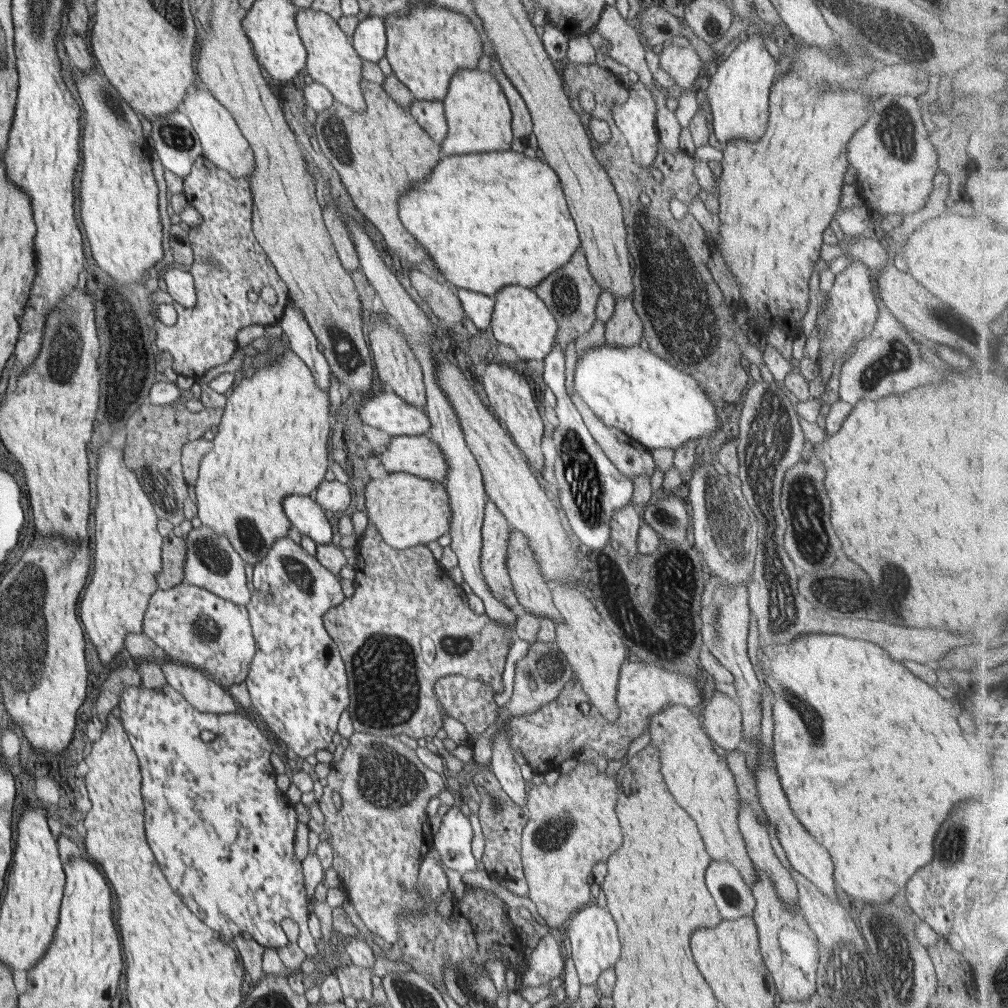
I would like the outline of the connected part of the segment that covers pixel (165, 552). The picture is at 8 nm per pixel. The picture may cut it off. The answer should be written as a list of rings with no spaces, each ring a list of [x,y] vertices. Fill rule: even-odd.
[[[170,534],[163,538],[161,550],[162,566],[156,575],[157,584],[162,590],[168,590],[184,582],[184,563],[187,544],[184,539]]]

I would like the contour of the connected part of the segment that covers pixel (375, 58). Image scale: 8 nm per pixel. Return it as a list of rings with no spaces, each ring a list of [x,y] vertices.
[[[367,17],[354,32],[353,47],[362,59],[378,63],[386,54],[387,36],[380,17]]]

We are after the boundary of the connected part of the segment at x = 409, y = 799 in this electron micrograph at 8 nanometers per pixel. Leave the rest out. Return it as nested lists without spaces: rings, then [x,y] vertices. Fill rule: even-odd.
[[[354,731],[352,736],[345,742],[347,747],[344,750],[342,759],[331,763],[330,774],[327,777],[328,784],[323,788],[323,795],[318,801],[322,814],[324,814],[323,827],[325,831],[322,837],[325,838],[332,847],[332,853],[334,853],[333,868],[338,873],[347,899],[350,899],[350,902],[352,902],[352,906],[356,909],[362,922],[374,936],[380,936],[380,938],[383,938],[386,942],[394,944],[400,940],[400,932],[398,932],[398,924],[396,924],[398,923],[398,920],[396,920],[398,913],[400,913],[400,911],[416,913],[416,910],[422,910],[426,907],[424,898],[418,894],[417,882],[419,868],[423,862],[423,858],[433,849],[433,834],[430,828],[429,818],[426,815],[426,806],[428,806],[428,802],[430,802],[432,797],[438,796],[440,792],[446,789],[447,783],[443,774],[428,768],[428,766],[417,757],[415,750],[402,743],[398,739],[398,736],[374,736],[364,732]],[[334,792],[340,794],[342,800],[340,808],[336,808],[334,801],[332,801],[332,794],[334,794]]]

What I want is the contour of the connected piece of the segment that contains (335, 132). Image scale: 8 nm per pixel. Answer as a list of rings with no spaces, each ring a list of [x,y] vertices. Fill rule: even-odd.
[[[361,80],[361,91],[366,103],[364,112],[354,112],[340,101],[334,101],[326,110],[318,111],[314,122],[317,141],[322,152],[350,193],[356,208],[384,237],[398,256],[417,265],[424,262],[438,280],[442,276],[426,249],[419,244],[399,219],[399,196],[412,184],[432,174],[440,160],[441,146],[416,122],[409,109],[399,105],[380,83]]]

